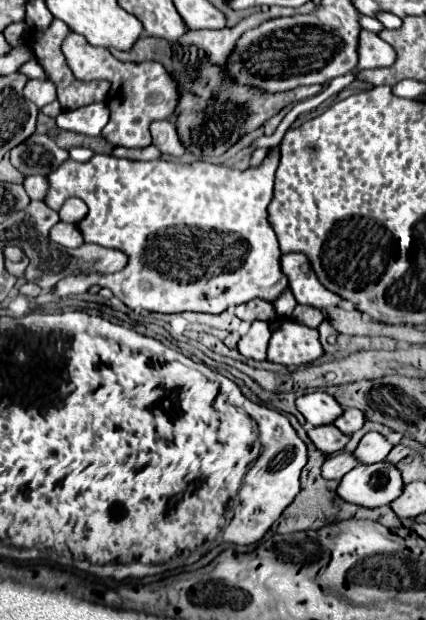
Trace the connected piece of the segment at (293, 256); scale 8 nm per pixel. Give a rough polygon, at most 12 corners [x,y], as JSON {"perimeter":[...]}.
{"perimeter":[[304,253],[280,257],[302,305],[336,307],[340,297],[316,277]]}

